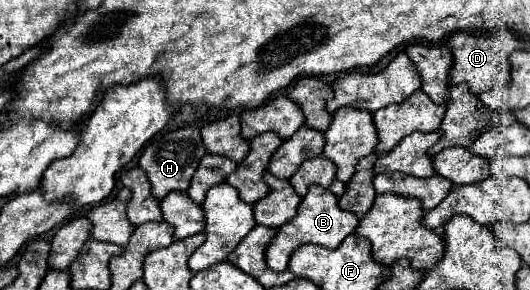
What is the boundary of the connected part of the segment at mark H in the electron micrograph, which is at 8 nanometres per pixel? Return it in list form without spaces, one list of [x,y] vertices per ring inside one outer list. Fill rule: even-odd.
[[[187,126],[175,132],[167,132],[167,134],[159,134],[155,136],[143,150],[141,158],[139,158],[139,168],[147,174],[147,180],[151,184],[151,194],[161,200],[165,198],[169,192],[179,190],[185,192],[189,188],[189,180],[199,164],[199,160],[207,154],[201,136],[199,136],[199,128],[197,126]]]

